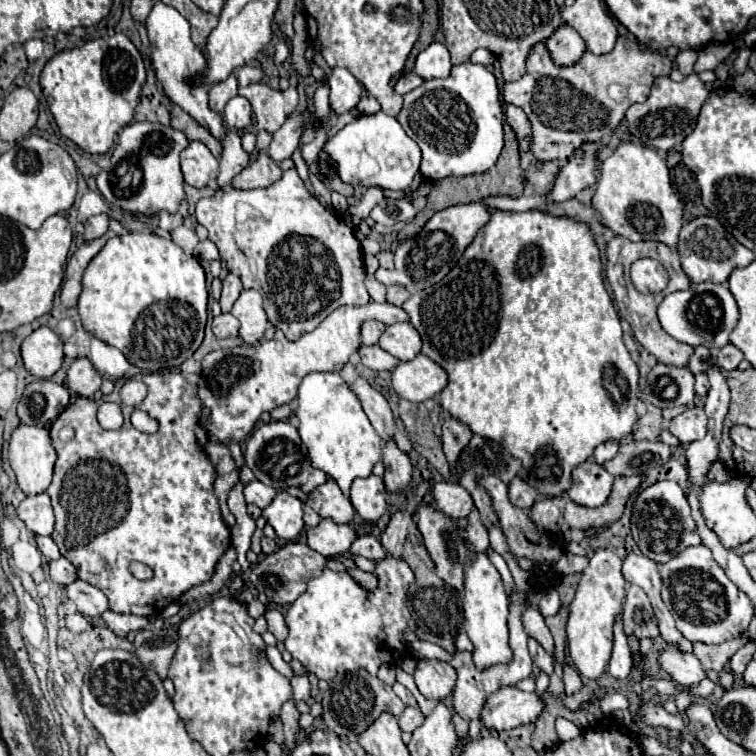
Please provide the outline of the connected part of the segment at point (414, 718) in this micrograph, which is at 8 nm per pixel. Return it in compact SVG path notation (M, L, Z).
M406 707L404 713L398 717L400 729L402 729L402 731L408 731L408 733L412 733L416 727L420 727L422 721L424 721L422 711L418 711L418 709L414 709L414 707Z

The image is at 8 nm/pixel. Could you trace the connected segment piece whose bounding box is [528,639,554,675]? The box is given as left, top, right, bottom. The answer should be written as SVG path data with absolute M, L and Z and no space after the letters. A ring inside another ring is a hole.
M530 639L530 641L528 641L528 649L530 649L530 655L532 655L532 659L534 659L534 665L536 665L540 671L544 671L546 675L552 675L552 671L554 671L554 659L552 659L552 655L548 655L548 653L540 647L540 643L538 643L536 639Z

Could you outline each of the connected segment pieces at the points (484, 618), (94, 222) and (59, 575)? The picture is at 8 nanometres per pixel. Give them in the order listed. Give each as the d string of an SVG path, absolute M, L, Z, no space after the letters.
M480 553L476 563L466 567L466 579L464 579L464 631L468 633L474 651L472 659L478 671L484 671L498 663L510 663L514 657L514 651L508 643L508 599L502 585L502 579L496 571L496 567L490 563L490 559Z
M100 213L100 215L94 215L94 217L88 217L88 221L84 223L84 239L86 241L94 241L98 237L102 237L106 231L108 231L108 215L106 213Z
M60 557L56 561L50 561L48 571L50 571L52 581L54 583L60 583L60 585L68 585L68 583L72 583L76 579L74 565L68 559L64 559L64 557Z

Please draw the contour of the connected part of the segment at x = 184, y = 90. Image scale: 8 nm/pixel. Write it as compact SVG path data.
M158 1L150 15L146 17L146 29L148 29L148 39L150 39L150 59L152 67L156 71L156 79L162 85L164 93L172 99L172 103L180 105L184 111L188 111L200 125L208 127L212 135L218 139L224 137L224 121L222 117L208 107L208 89L204 83L190 83L190 77L202 73L206 67L206 59L202 51L192 43L190 39L190 23L170 5Z

